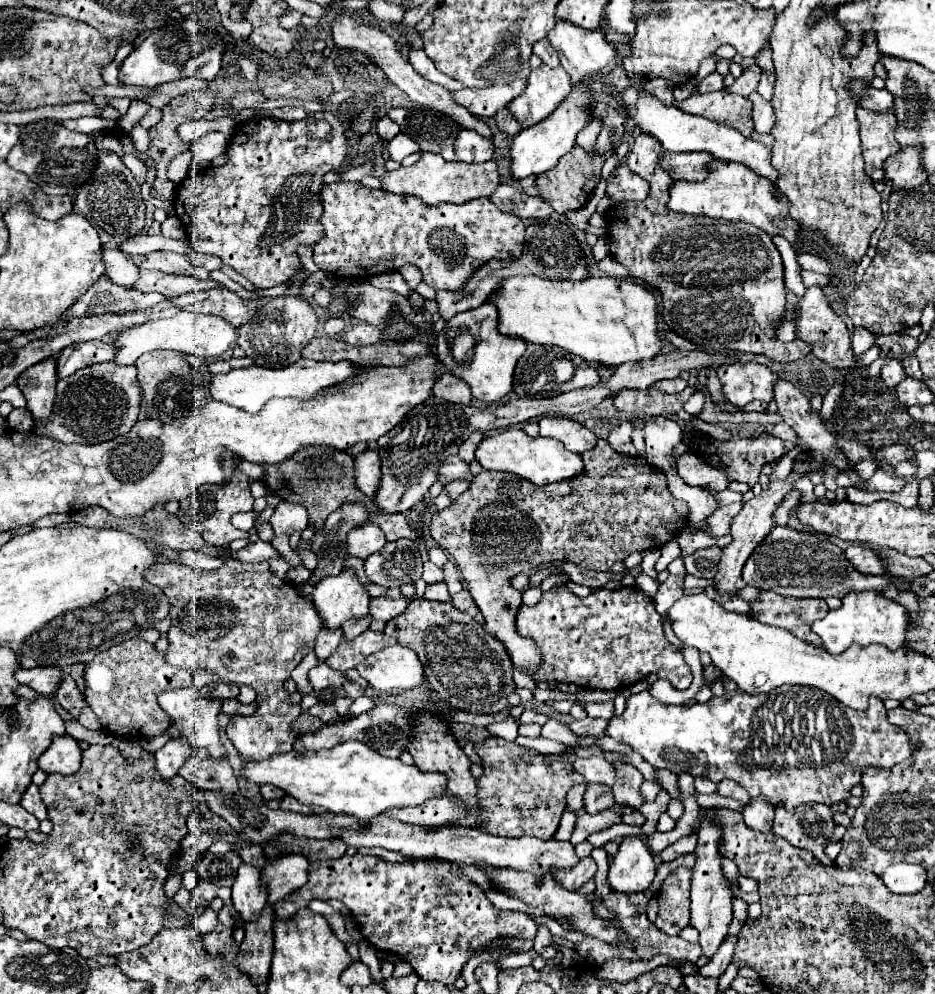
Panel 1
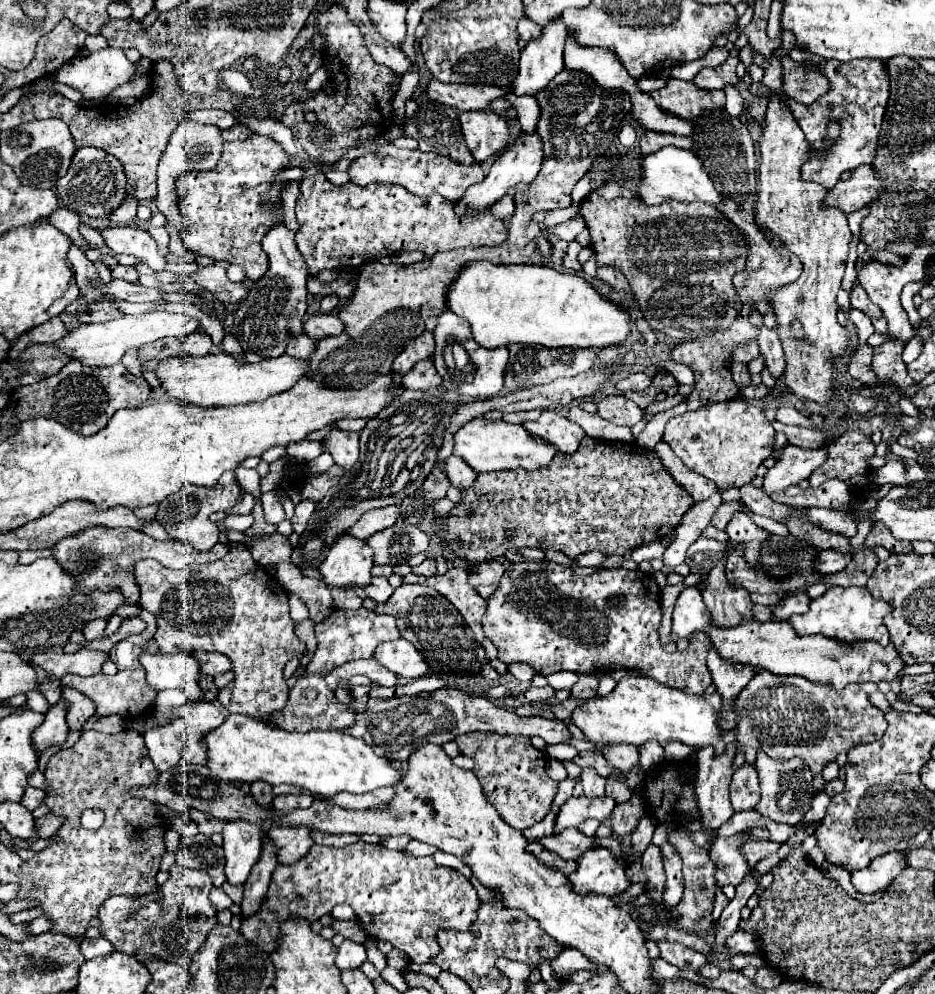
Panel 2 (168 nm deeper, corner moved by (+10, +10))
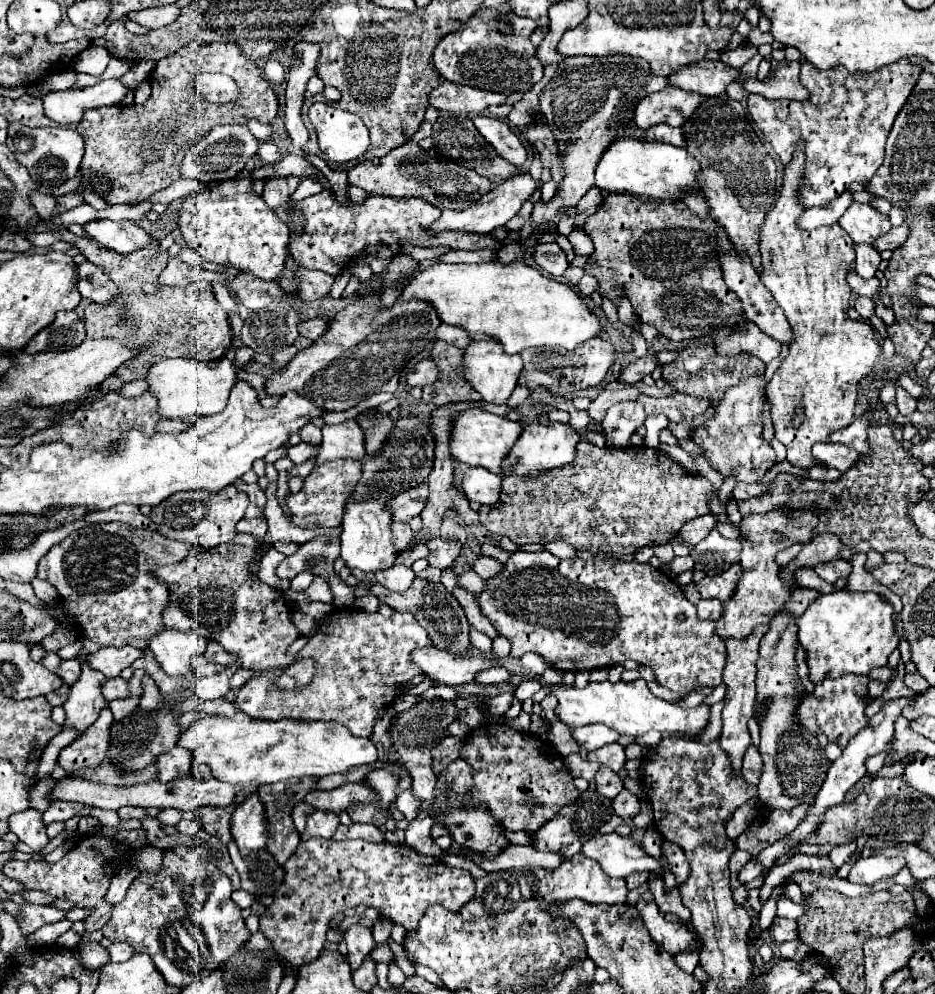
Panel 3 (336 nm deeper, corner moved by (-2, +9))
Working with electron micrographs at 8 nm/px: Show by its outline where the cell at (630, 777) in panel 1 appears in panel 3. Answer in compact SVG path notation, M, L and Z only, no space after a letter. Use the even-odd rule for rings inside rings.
M624 789L624 791L620 791L620 793L616 795L616 799L612 801L612 809L614 809L614 813L620 815L622 819L632 819L632 817L636 817L638 811L640 811L640 801L638 801L630 791Z

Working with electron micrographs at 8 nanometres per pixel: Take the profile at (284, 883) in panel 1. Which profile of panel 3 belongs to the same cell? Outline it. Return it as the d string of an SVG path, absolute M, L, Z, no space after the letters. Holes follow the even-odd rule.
M314 811L306 827L316 827L316 837L330 839L338 825L340 825L338 815L330 815L330 811Z

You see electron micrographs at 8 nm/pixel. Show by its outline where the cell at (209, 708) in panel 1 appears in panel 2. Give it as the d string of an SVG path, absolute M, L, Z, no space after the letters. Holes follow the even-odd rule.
M188 652L178 654L140 654L140 664L146 670L146 682L156 692L168 688L182 688L188 702L202 702L204 690L200 688L200 664Z

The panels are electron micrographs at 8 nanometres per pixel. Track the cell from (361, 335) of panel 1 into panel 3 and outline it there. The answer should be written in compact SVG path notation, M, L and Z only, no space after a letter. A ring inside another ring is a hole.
M314 317L314 319L302 321L302 327L298 327L298 329L300 329L300 335L302 337L306 337L310 341L316 341L328 329L328 325L330 325L330 321L320 319L320 317Z

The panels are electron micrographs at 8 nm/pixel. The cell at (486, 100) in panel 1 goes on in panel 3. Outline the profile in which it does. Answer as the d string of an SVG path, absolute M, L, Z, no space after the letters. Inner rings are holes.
M442 81L438 89L432 89L428 95L428 103L438 111L452 113L484 113L490 105L502 105L506 95L474 89L466 85L456 85L450 81Z

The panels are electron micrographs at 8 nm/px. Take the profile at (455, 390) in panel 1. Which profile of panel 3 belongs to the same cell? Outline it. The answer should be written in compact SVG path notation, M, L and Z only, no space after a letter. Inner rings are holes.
M430 359L418 361L408 373L406 373L406 383L412 387L424 387L430 385L438 379L438 369Z

